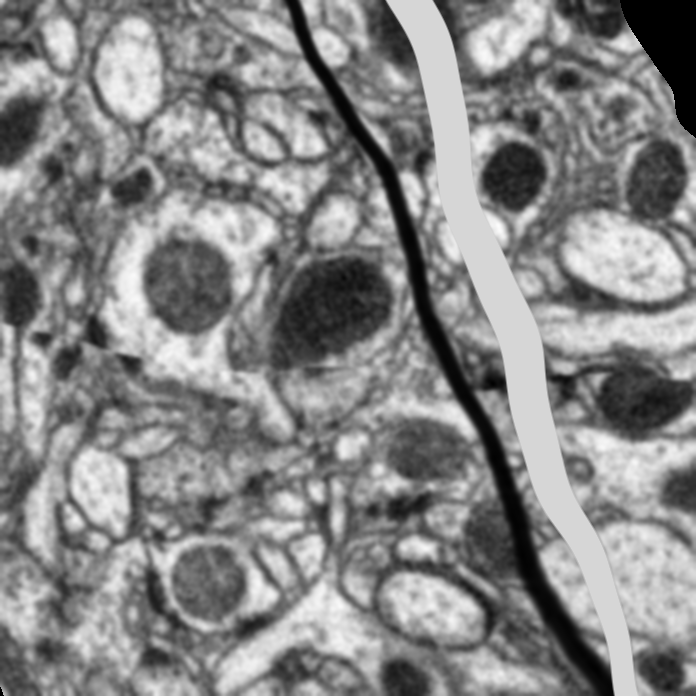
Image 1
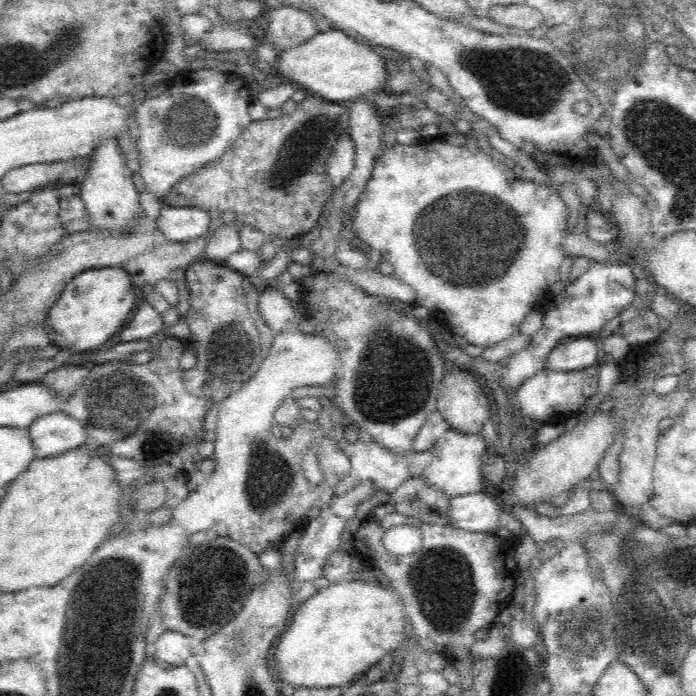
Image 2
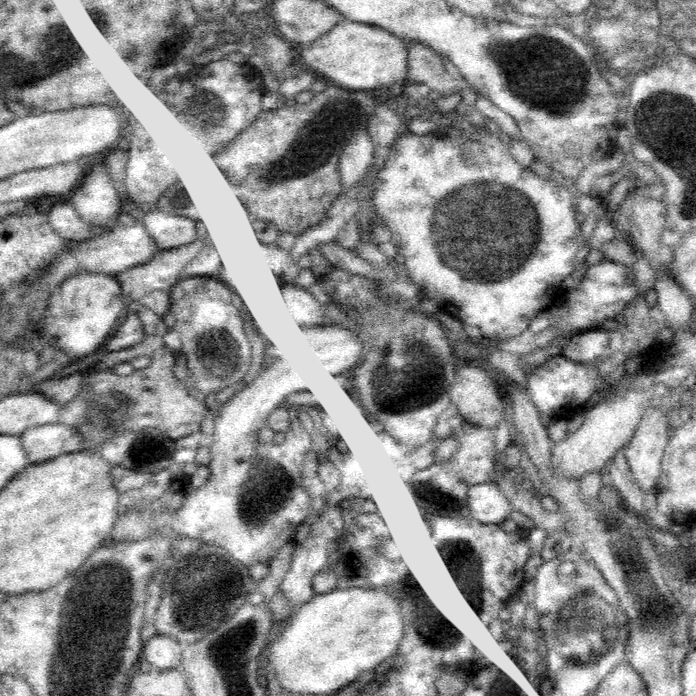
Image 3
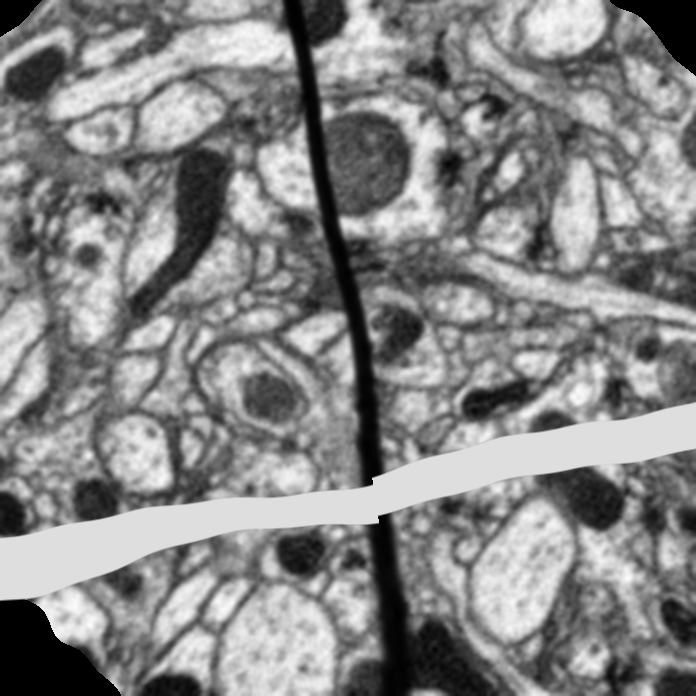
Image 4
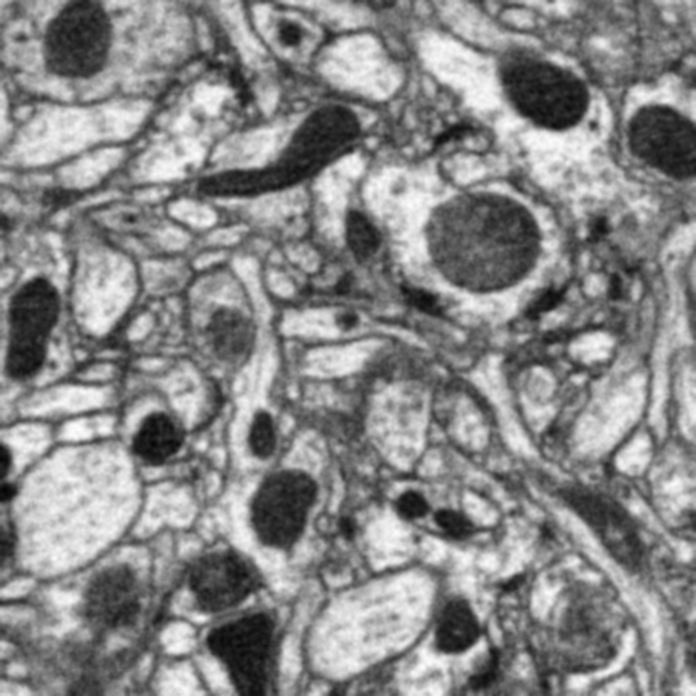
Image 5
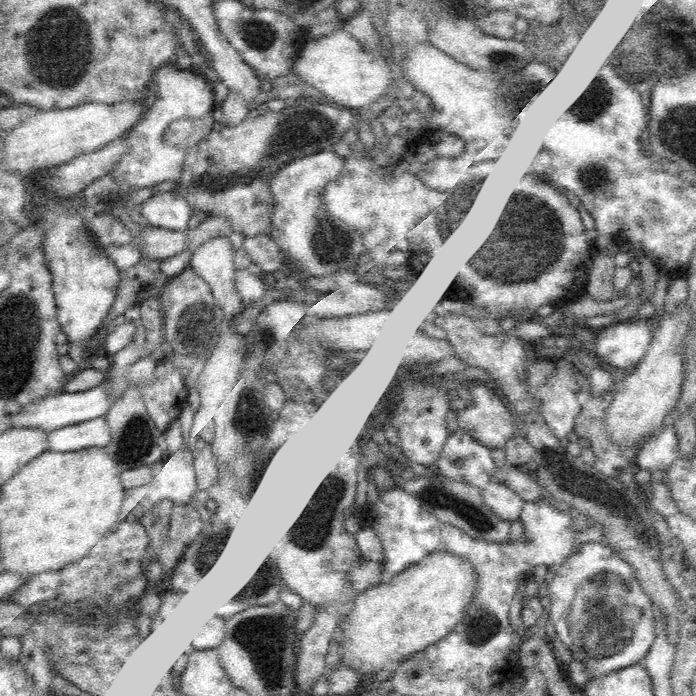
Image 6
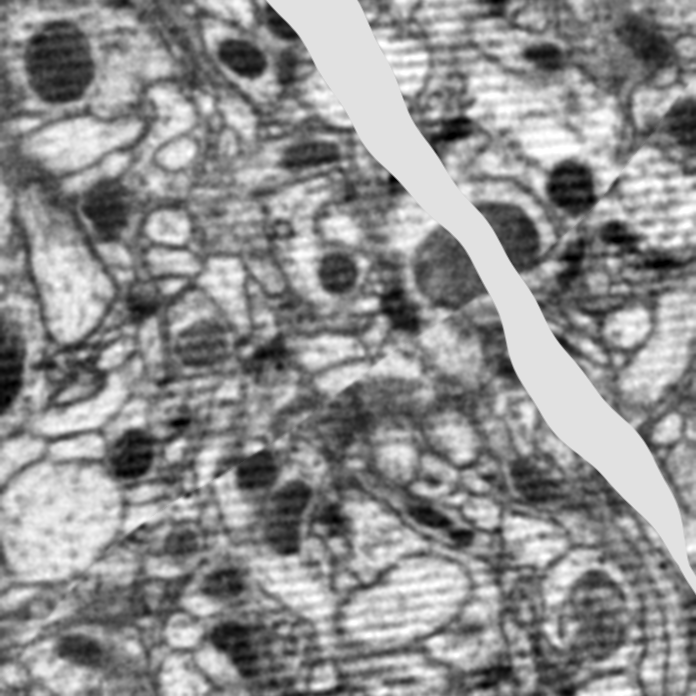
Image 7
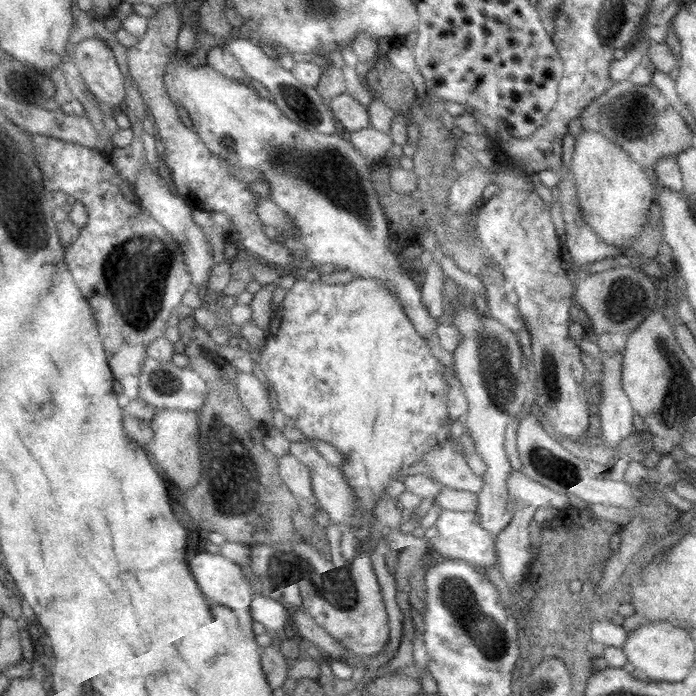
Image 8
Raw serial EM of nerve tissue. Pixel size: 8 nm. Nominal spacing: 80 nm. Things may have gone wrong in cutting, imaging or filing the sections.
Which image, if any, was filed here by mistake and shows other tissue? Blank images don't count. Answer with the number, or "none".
8

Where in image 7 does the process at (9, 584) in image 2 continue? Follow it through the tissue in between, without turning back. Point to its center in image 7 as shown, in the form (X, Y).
(54, 521)

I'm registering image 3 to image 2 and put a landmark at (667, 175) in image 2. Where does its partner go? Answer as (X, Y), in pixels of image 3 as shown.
(677, 168)

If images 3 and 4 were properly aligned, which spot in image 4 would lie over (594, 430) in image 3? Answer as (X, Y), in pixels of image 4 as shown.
(568, 230)

